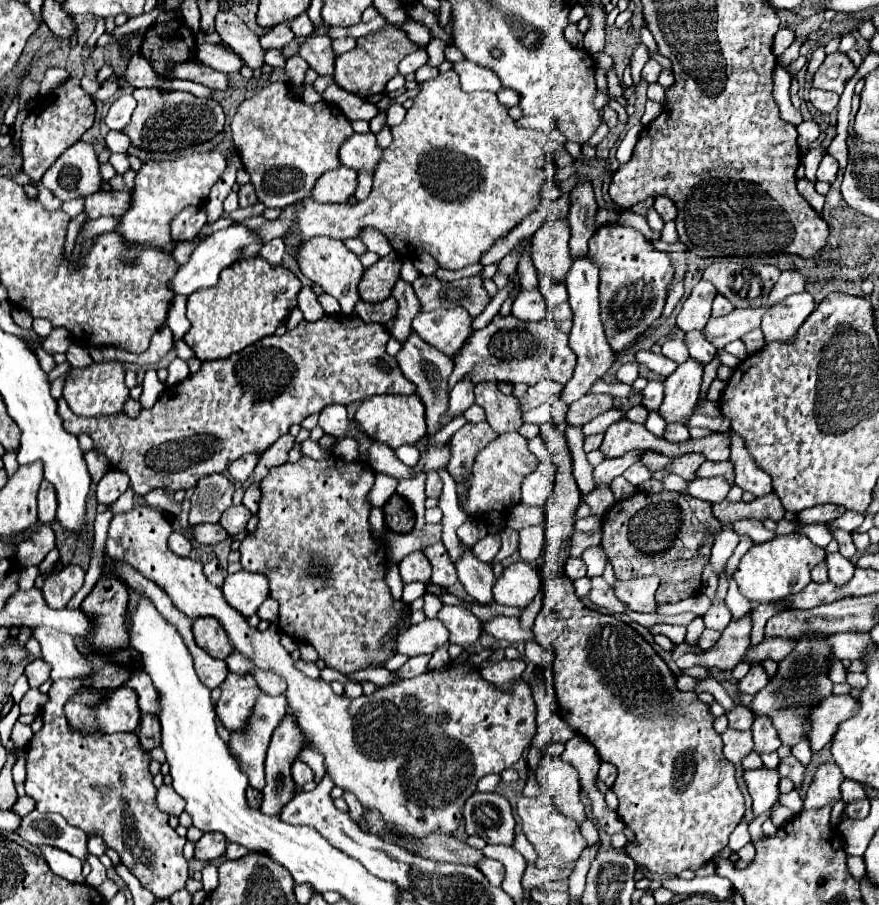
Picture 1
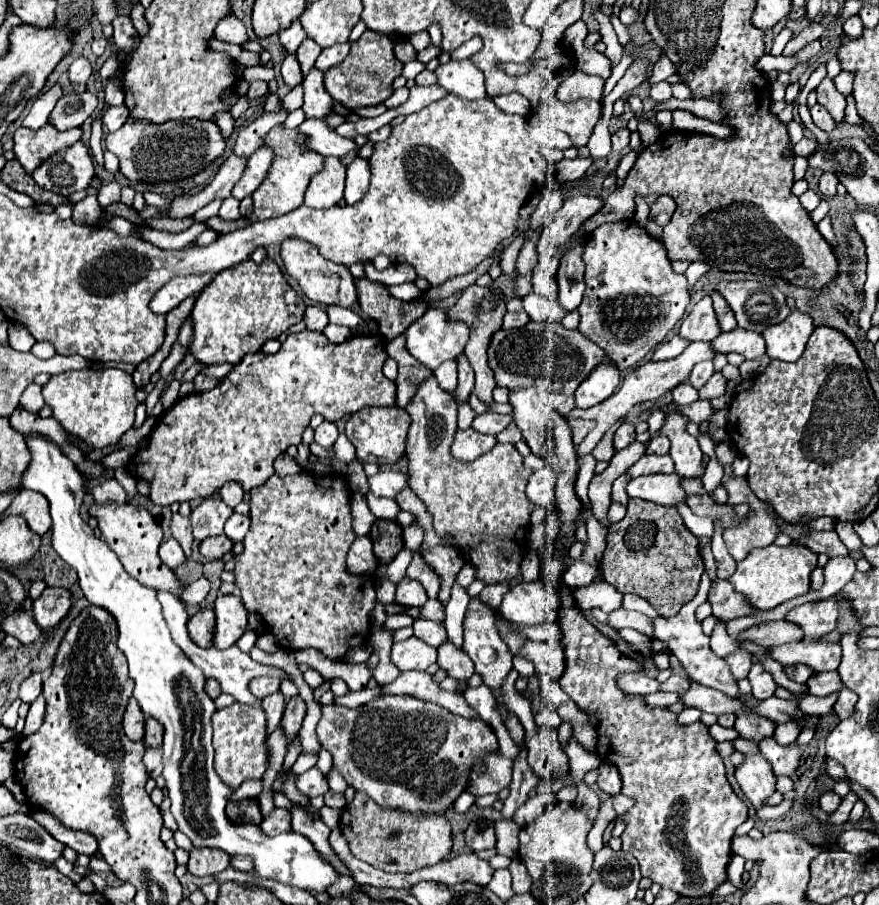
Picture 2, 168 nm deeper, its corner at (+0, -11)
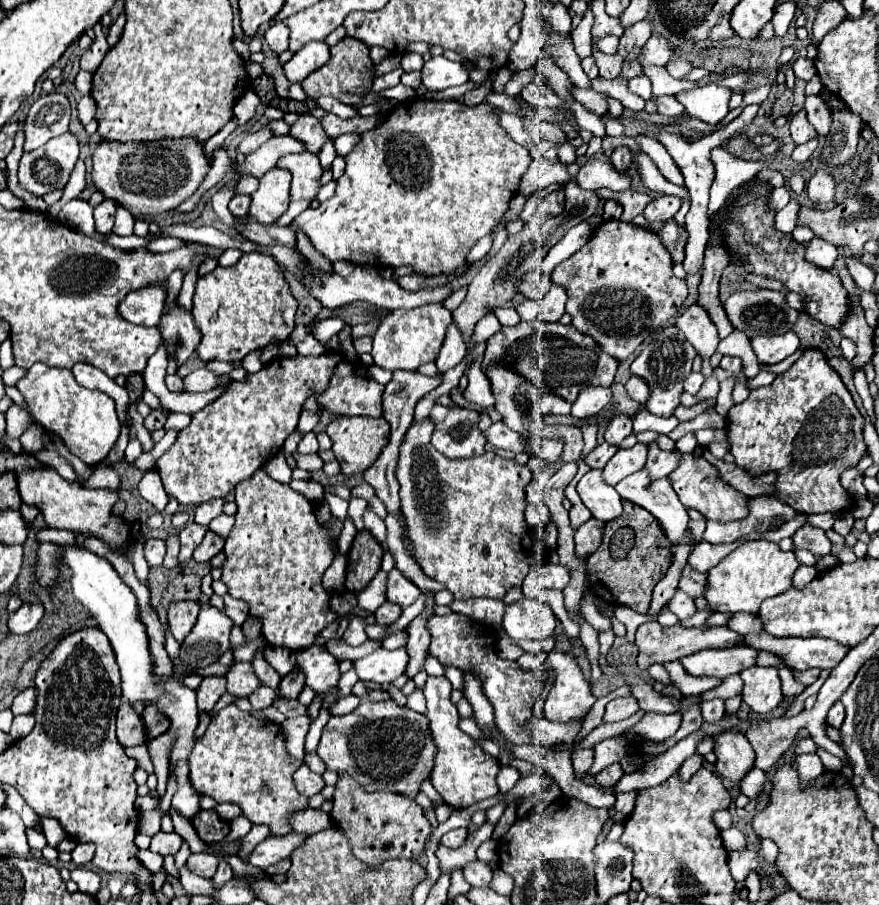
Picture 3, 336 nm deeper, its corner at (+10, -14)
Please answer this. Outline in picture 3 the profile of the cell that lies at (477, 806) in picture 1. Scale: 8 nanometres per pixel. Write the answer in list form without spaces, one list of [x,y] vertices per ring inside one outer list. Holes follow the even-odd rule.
[[[457,828],[457,830],[451,830],[447,832],[443,838],[441,838],[441,844],[447,846],[447,848],[457,848],[457,846],[463,846],[465,840],[467,840],[469,832],[465,828]]]

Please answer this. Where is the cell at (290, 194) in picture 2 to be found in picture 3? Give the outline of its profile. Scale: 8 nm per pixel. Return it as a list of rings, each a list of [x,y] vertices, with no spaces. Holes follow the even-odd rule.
[[[269,170],[259,180],[259,188],[251,194],[249,216],[253,216],[261,224],[273,224],[289,206],[289,182],[289,170]]]

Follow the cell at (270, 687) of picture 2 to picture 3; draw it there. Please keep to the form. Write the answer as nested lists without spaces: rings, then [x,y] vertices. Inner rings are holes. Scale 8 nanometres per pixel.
[[[237,662],[227,672],[227,692],[237,698],[247,698],[261,686],[257,674],[253,672],[251,662]]]

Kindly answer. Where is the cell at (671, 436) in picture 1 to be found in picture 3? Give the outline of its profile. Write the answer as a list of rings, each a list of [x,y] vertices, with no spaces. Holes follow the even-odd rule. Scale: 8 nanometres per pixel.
[[[635,444],[629,450],[619,450],[611,462],[603,468],[603,480],[607,484],[617,484],[621,482],[625,476],[641,470],[645,466],[649,454],[649,446],[647,444]]]

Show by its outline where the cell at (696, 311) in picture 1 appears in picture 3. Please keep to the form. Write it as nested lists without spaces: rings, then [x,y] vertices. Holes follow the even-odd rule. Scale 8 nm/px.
[[[693,304],[683,312],[683,316],[677,318],[675,326],[693,344],[693,348],[705,356],[701,373],[705,378],[708,378],[713,372],[709,356],[715,352],[715,348],[719,344],[717,328],[713,326],[709,314],[699,304]]]

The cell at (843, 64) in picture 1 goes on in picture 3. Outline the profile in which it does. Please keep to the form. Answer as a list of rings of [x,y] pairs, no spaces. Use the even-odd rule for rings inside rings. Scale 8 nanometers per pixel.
[[[807,96],[805,100],[805,110],[807,110],[807,118],[809,122],[815,126],[819,136],[825,136],[829,132],[829,126],[833,122],[831,118],[831,108],[825,104],[825,100],[821,96]]]

